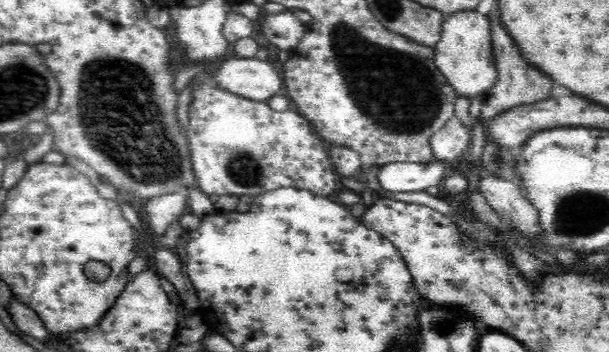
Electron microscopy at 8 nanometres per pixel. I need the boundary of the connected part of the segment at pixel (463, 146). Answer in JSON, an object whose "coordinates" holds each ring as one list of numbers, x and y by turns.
{"coordinates":[[451,117,446,125,431,137,433,159,453,161,460,155,465,155,471,140,470,132,459,118]]}

